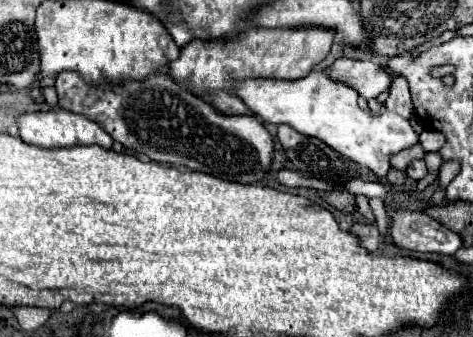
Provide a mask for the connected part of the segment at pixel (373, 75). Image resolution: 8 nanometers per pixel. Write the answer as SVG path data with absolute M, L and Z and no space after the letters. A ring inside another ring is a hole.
M341 57L329 67L329 77L333 81L345 81L345 85L353 85L357 93L365 99L375 99L379 93L387 91L391 85L391 77L371 59L347 59Z

